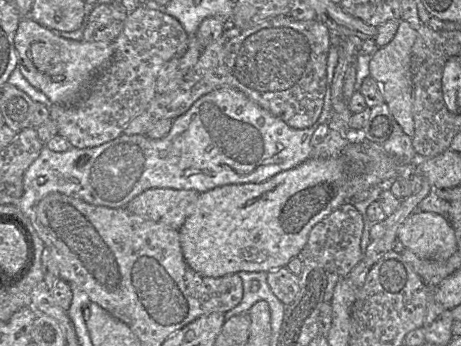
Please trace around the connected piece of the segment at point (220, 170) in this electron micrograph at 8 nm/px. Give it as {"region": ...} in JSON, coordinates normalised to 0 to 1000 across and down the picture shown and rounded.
{"region":[[[720,110],[720,127],[714,139],[714,153],[711,153],[711,168],[709,168],[709,243],[707,243],[707,269],[705,269],[705,283],[703,283],[703,303],[701,303],[701,315],[698,324],[690,341],[690,347],[685,350],[685,355],[681,361],[677,361],[675,367],[662,370],[662,373],[640,373],[629,367],[627,361],[623,361],[616,350],[612,350],[610,344],[605,344],[603,338],[594,335],[592,329],[588,329],[586,324],[581,324],[579,318],[570,315],[568,309],[564,309],[560,301],[555,301],[553,295],[549,295],[544,286],[540,286],[527,266],[508,257],[508,254],[499,254],[499,251],[486,251],[486,254],[475,254],[469,257],[443,277],[438,277],[436,283],[432,283],[414,309],[412,315],[401,324],[399,329],[395,329],[393,335],[384,338],[382,344],[377,344],[375,358],[373,358],[373,370],[367,379],[367,384],[356,393],[349,402],[325,402],[321,399],[317,390],[273,390],[273,387],[262,387],[256,399],[236,408],[232,413],[226,413],[213,425],[202,425],[202,428],[184,428],[184,431],[169,431],[165,425],[154,425],[150,434],[141,436],[141,439],[117,439],[113,434],[108,434],[100,419],[91,428],[89,442],[85,448],[85,454],[61,483],[61,488],[54,494],[52,509],[50,509],[50,564],[48,569],[41,575],[39,587],[37,587],[37,598],[41,601],[41,607],[63,633],[63,616],[67,616],[67,601],[72,601],[76,592],[82,590],[82,584],[87,578],[91,578],[98,566],[111,561],[111,558],[134,558],[139,564],[152,566],[152,569],[161,569],[167,575],[174,575],[187,587],[193,587],[197,592],[208,592],[208,595],[226,595],[226,598],[236,598],[236,601],[265,601],[271,598],[289,572],[293,572],[295,566],[299,566],[302,561],[310,558],[312,552],[328,546],[328,543],[371,543],[371,546],[382,546],[382,549],[423,549],[432,558],[440,558],[447,552],[453,552],[458,546],[464,546],[469,540],[477,540],[477,538],[486,538],[486,535],[499,535],[499,532],[531,532],[531,529],[568,529],[573,523],[579,523],[581,517],[590,514],[592,509],[597,509],[599,503],[612,497],[612,494],[620,494],[627,488],[633,488],[642,480],[646,480],[649,474],[657,471],[662,462],[666,462],[668,457],[672,457],[677,451],[677,436],[679,436],[679,425],[675,419],[675,399],[677,390],[681,387],[683,376],[688,373],[688,367],[701,355],[711,355],[711,350],[716,347],[718,338],[718,246],[720,246],[720,234],[722,234],[722,223],[725,223],[725,205],[727,197],[731,191],[733,182],[733,168],[735,168],[735,142],[733,133],[729,127],[722,127],[722,110]]]}

